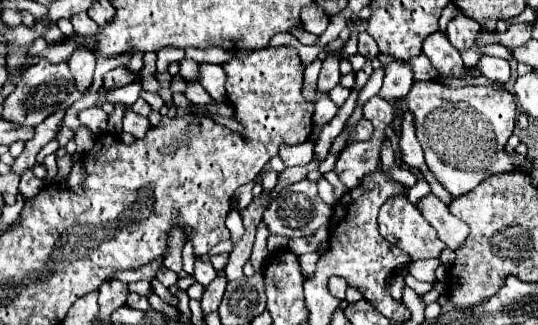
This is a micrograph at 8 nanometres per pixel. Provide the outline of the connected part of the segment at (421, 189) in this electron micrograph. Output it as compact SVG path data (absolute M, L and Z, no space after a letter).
M417 178L415 186L409 188L409 194L407 194L407 200L413 200L413 204L417 206L419 200L423 200L427 194L431 194L431 186L425 178Z

